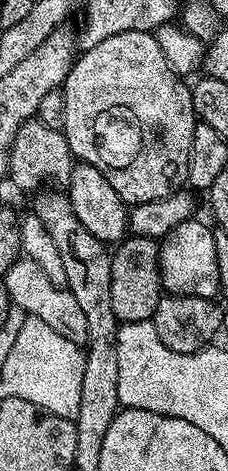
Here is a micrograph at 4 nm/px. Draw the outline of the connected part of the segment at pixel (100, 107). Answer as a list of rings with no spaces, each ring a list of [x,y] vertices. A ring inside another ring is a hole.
[[[123,31],[84,50],[73,62],[63,86],[65,94],[64,134],[77,161],[99,167],[103,175],[132,207],[151,199],[163,199],[186,184],[191,155],[191,139],[199,124],[193,110],[193,95],[188,84],[168,66],[153,33]]]

